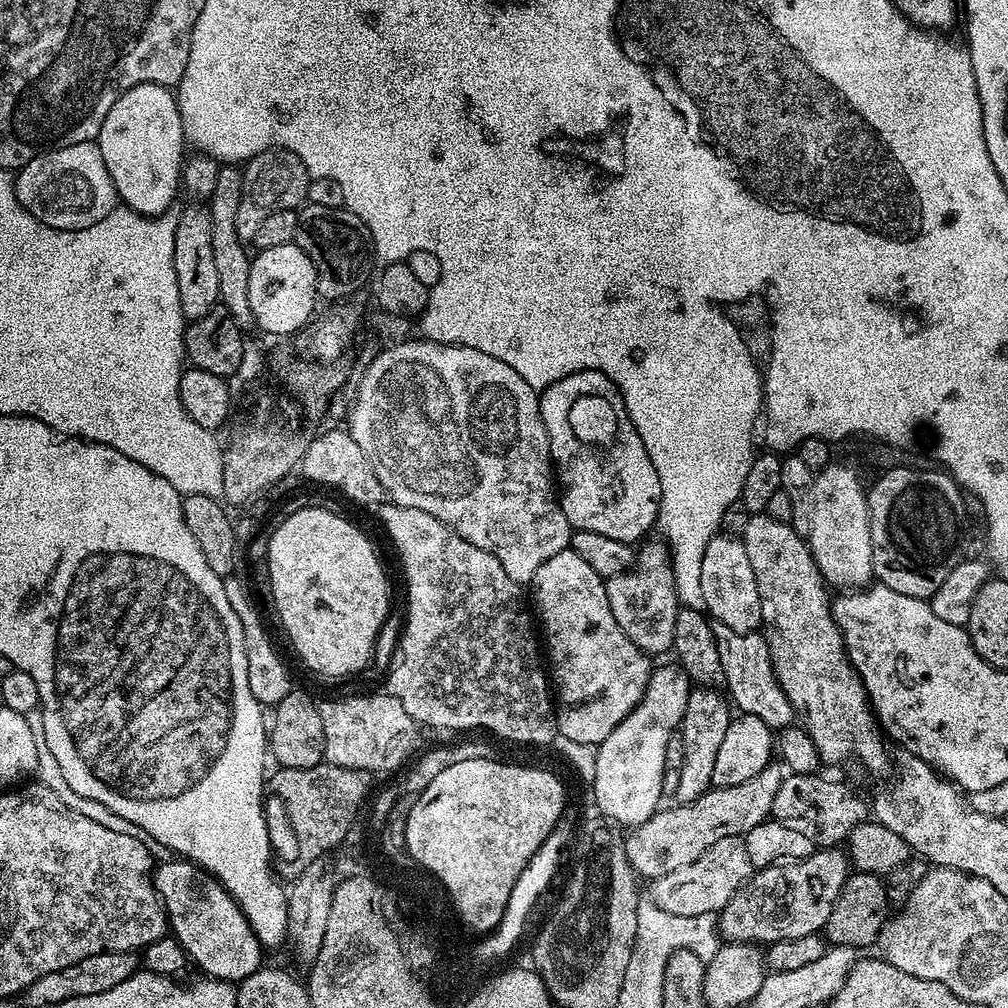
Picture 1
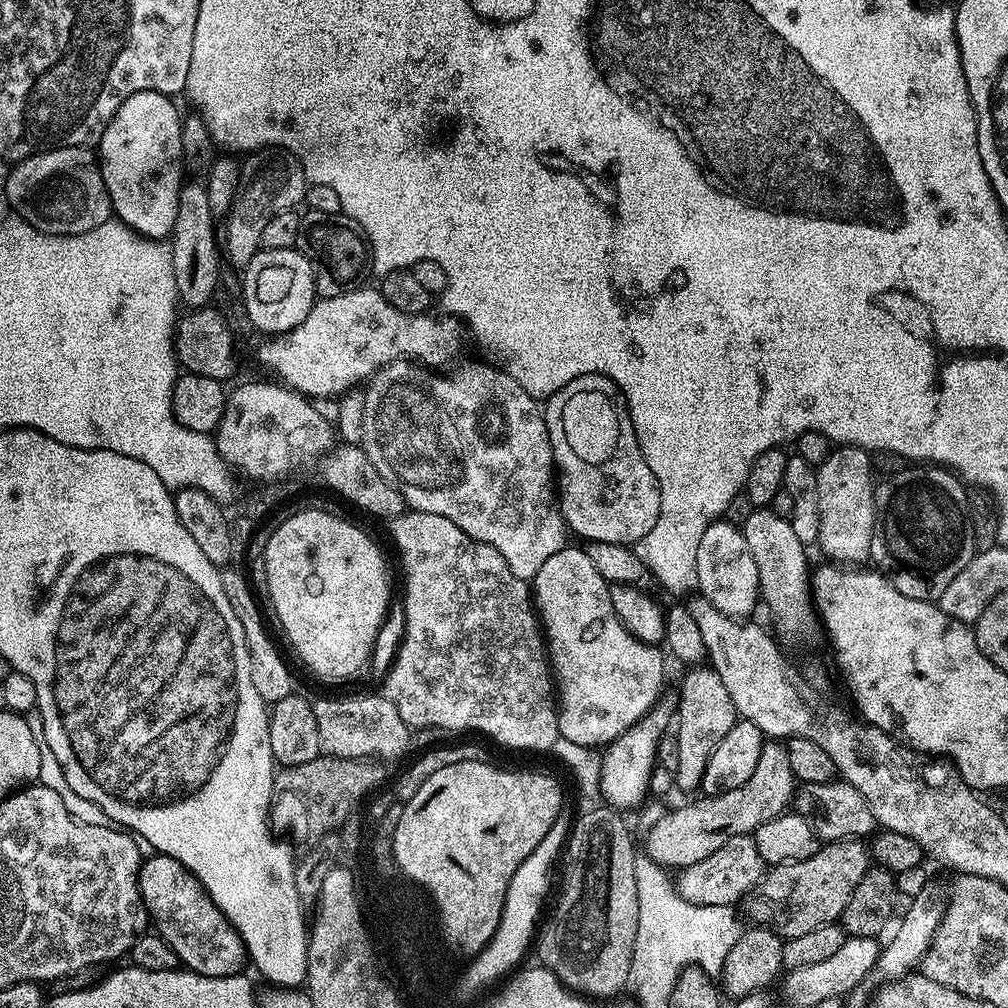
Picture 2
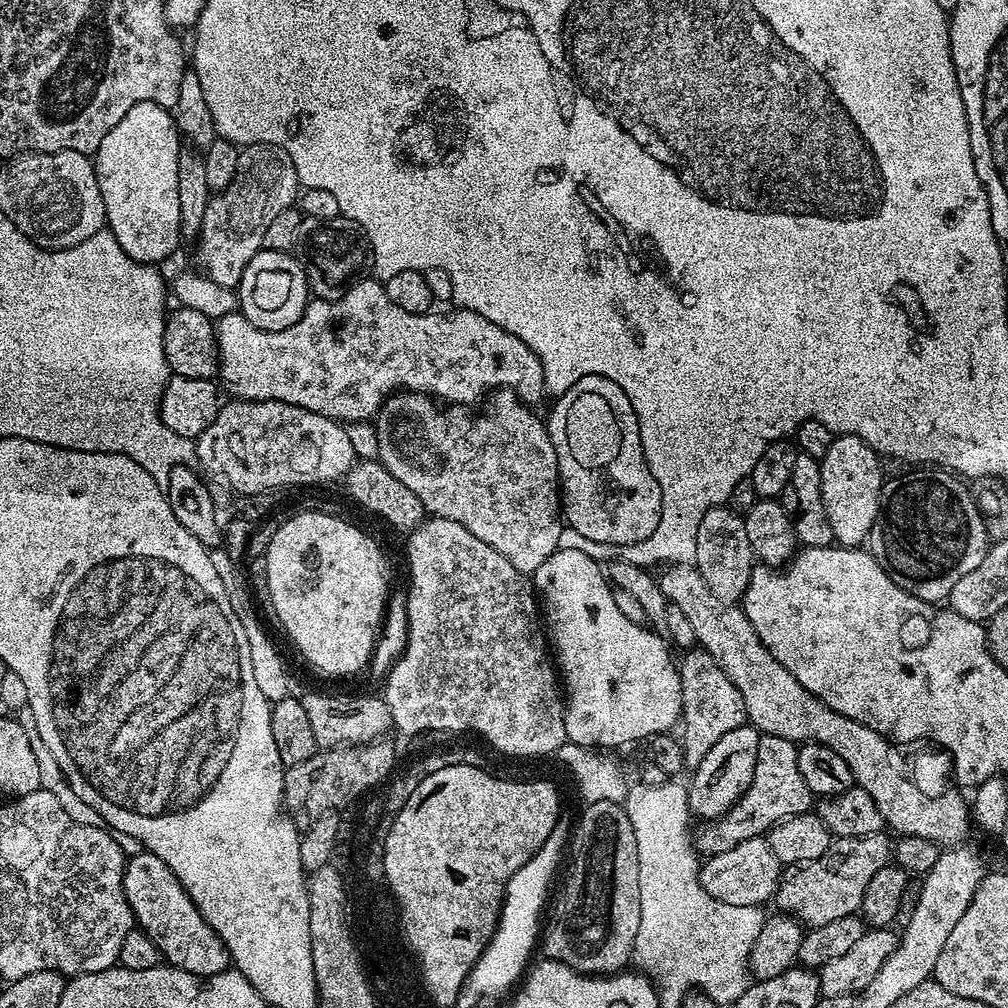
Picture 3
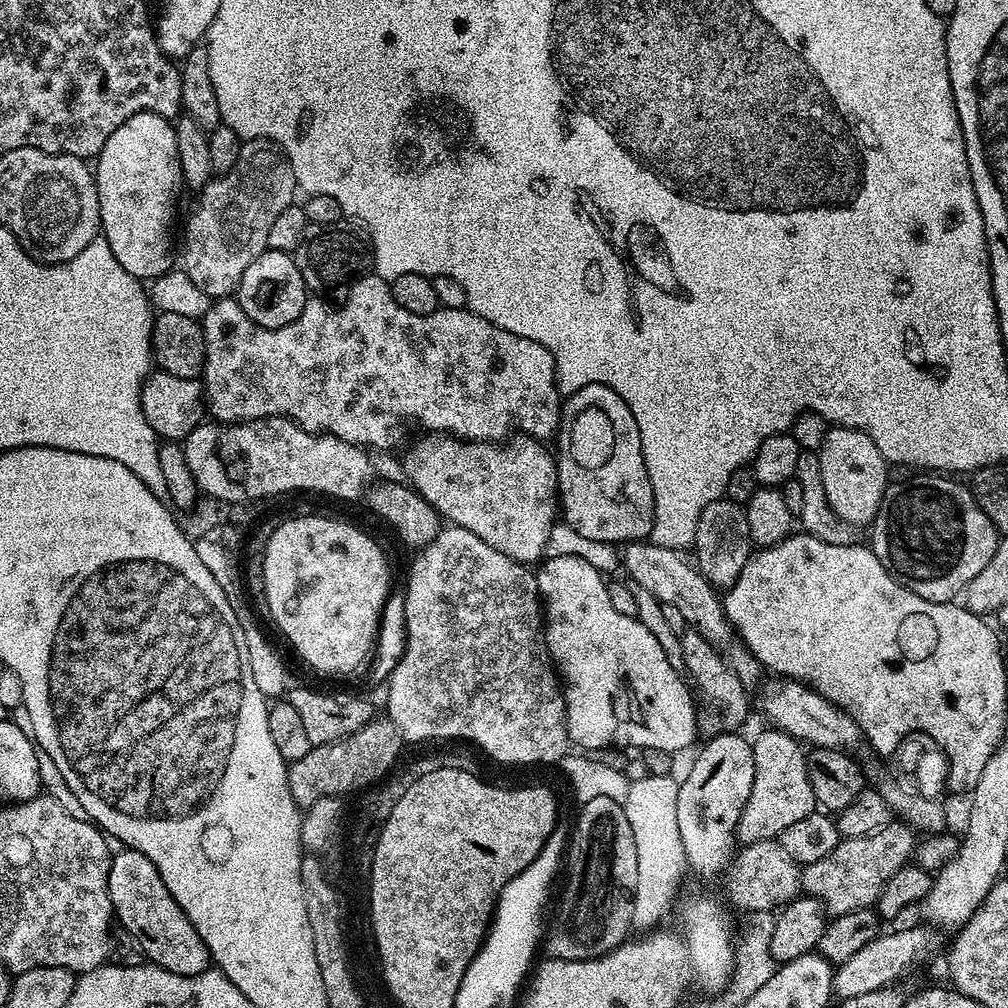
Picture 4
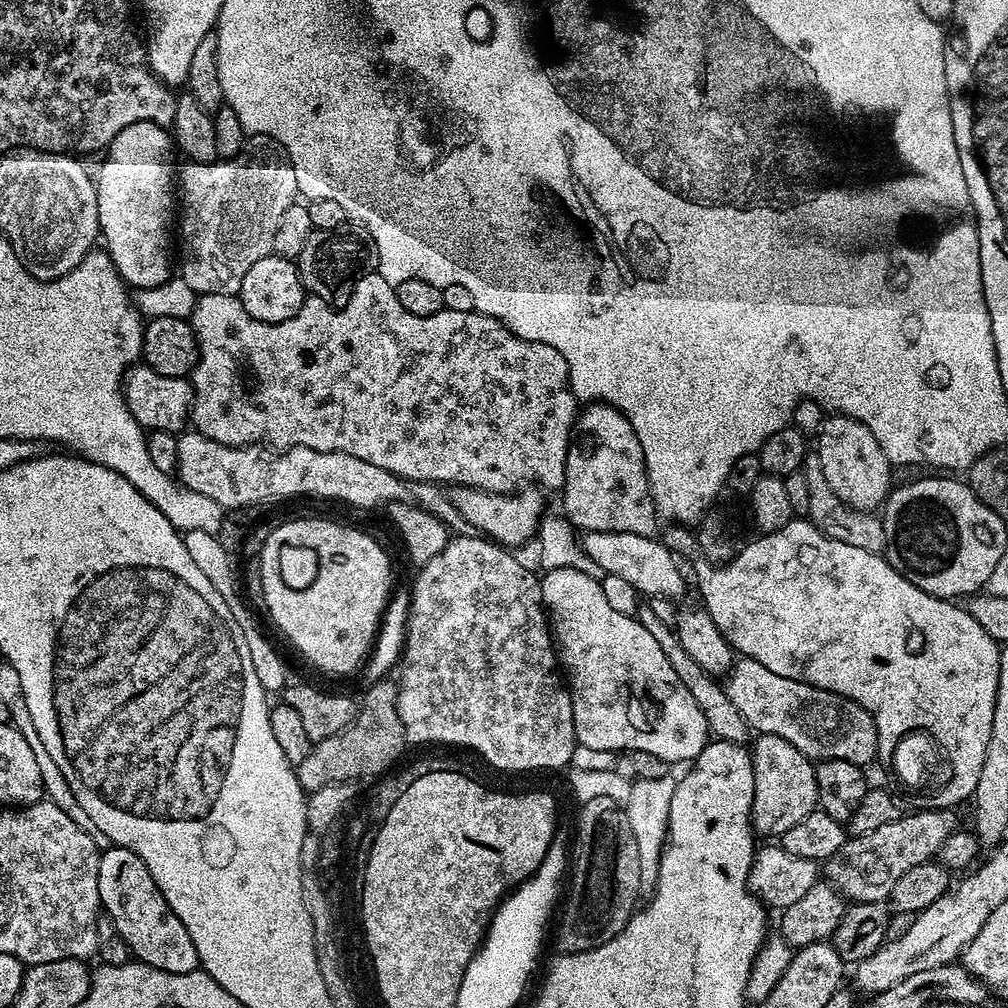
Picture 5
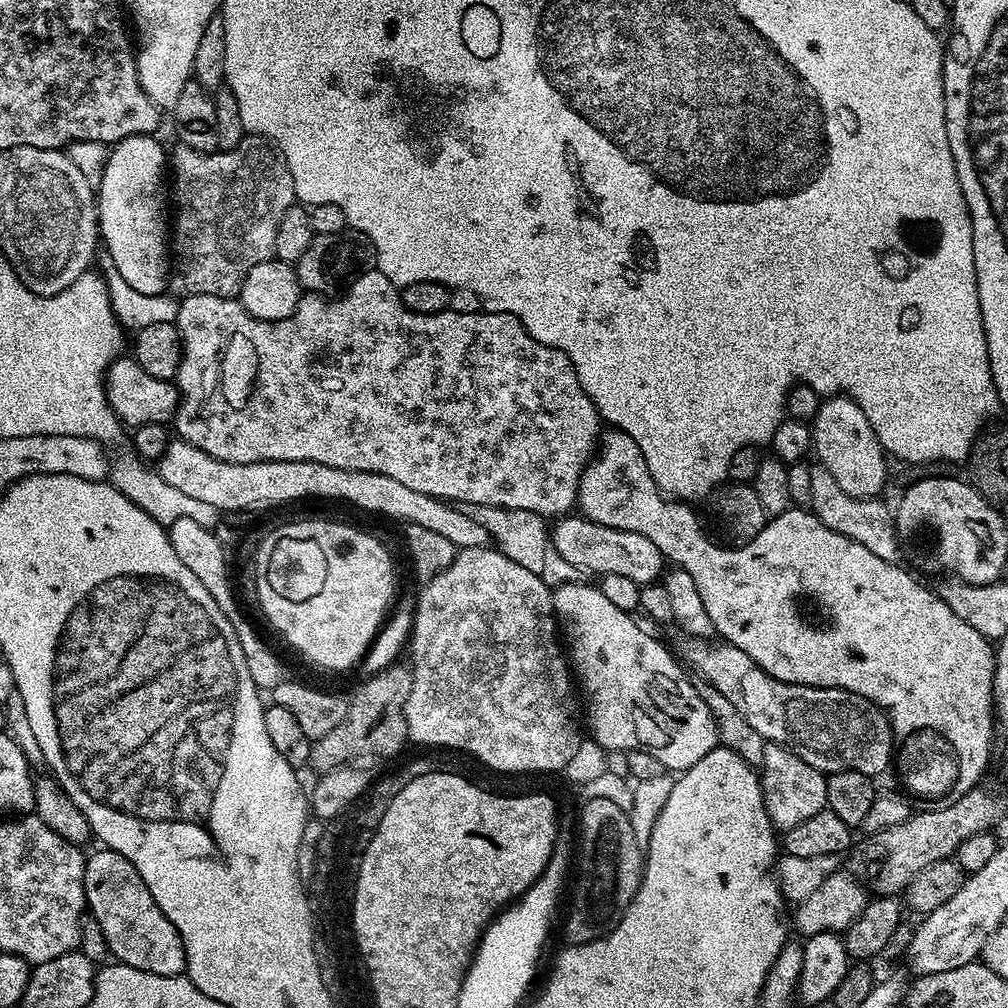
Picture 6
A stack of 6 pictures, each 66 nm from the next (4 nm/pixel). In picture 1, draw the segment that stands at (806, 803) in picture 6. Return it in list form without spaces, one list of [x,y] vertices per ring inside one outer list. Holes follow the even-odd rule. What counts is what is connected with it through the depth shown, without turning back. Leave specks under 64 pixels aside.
[[[773,762],[750,778],[750,782],[725,788],[713,786],[694,802],[672,808],[661,807],[649,820],[635,825],[629,831],[632,833],[624,836],[626,858],[637,877],[649,876],[649,881],[656,881],[672,870],[697,861],[714,842],[730,835],[743,837],[744,833],[754,830],[754,826],[771,817],[774,798],[785,775],[783,763]]]

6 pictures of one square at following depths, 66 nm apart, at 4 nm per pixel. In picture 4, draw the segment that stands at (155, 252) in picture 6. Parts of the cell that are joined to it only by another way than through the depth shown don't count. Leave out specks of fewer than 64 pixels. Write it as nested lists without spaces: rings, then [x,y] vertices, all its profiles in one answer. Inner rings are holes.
[[[153,112],[126,118],[102,146],[94,160],[94,179],[102,238],[114,250],[114,258],[142,282],[151,282],[173,271],[172,219],[176,195],[182,191],[178,142],[173,121]]]

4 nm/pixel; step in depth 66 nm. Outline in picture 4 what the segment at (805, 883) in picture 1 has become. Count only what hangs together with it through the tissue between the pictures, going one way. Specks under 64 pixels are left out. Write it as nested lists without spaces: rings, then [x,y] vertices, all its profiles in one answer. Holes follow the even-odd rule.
[[[893,822],[874,834],[850,836],[841,839],[840,845],[826,858],[803,865],[800,887],[809,896],[819,900],[829,917],[872,908],[880,899],[882,890],[898,874],[898,870],[913,859],[918,836],[903,822]]]

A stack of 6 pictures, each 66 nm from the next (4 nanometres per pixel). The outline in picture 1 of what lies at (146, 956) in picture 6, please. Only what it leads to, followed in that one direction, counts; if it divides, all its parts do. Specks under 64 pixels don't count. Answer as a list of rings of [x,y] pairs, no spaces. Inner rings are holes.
[[[168,858],[165,864],[157,863],[154,868],[154,883],[160,901],[164,903],[164,912],[168,916],[171,935],[181,944],[187,959],[201,968],[205,977],[214,980],[239,982],[254,974],[265,963],[265,949],[256,932],[245,918],[244,912],[236,904],[236,899],[219,884],[216,878],[203,868],[183,858]]]

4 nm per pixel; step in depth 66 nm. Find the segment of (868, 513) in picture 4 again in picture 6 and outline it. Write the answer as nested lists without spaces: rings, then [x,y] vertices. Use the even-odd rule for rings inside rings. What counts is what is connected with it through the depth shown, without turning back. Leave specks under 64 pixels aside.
[[[837,394],[821,403],[818,414],[810,421],[815,459],[838,481],[838,486],[854,498],[876,498],[888,480],[889,457],[874,434],[874,426],[866,422],[866,414],[849,396]]]

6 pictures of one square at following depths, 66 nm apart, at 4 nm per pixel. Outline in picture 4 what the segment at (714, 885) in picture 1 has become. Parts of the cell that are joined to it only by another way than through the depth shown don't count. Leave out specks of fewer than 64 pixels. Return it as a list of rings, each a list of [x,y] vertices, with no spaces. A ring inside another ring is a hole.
[[[777,839],[741,847],[729,864],[724,879],[731,902],[747,913],[773,911],[796,898],[801,891],[801,867],[786,854]]]

